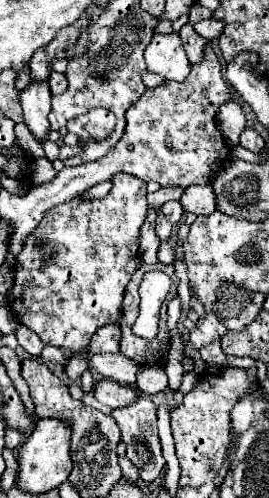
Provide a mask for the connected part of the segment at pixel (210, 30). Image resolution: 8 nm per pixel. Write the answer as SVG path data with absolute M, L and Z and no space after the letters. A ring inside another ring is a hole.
M212 17L212 19L204 19L204 21L196 23L194 29L200 31L200 35L202 35L206 41L212 41L212 39L218 39L218 37L222 35L224 25L222 25L222 21L218 21L218 19Z

